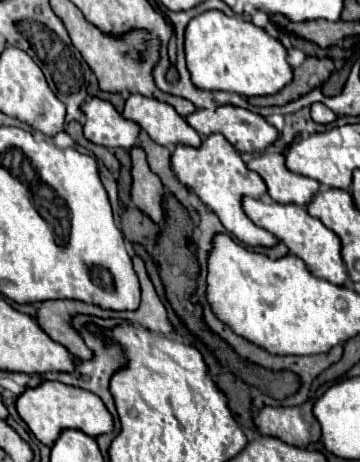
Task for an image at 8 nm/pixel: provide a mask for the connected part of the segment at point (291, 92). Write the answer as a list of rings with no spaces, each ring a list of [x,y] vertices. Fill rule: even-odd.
[[[306,57],[306,61],[294,69],[294,79],[280,93],[274,93],[268,97],[250,97],[248,101],[252,105],[260,105],[260,107],[286,105],[288,101],[294,101],[294,99],[306,95],[310,89],[320,87],[330,77],[332,71],[334,71],[332,59],[328,59],[328,57],[324,57],[324,59]]]

